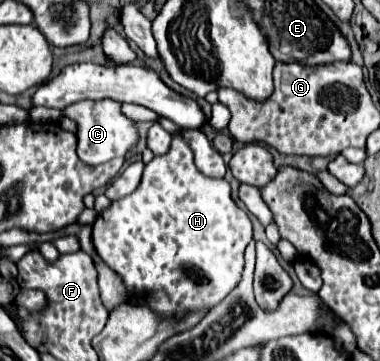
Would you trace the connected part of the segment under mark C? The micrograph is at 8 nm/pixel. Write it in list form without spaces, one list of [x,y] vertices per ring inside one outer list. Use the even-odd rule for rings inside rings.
[[[83,99],[69,105],[61,113],[77,123],[77,155],[87,165],[101,165],[113,157],[125,157],[127,151],[139,141],[137,123],[121,111],[121,103],[115,99]]]

